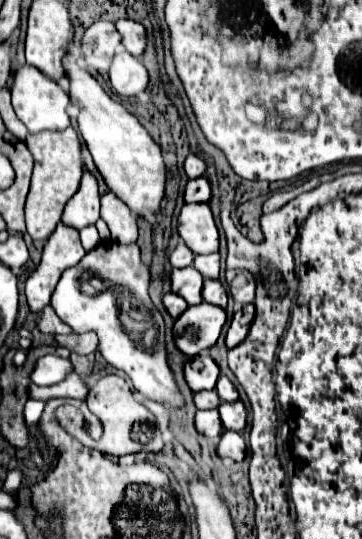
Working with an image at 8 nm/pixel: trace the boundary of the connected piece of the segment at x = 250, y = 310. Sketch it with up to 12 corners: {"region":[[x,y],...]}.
{"region":[[243,306],[229,324],[227,348],[247,336],[255,306]]}

